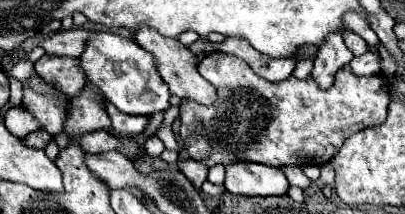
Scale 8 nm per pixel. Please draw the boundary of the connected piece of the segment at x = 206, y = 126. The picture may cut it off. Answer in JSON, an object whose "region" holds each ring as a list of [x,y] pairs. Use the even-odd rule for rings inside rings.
{"region":[[[215,51],[203,57],[199,63],[199,73],[217,89],[217,101],[209,107],[197,101],[181,101],[181,139],[191,159],[213,167],[213,165],[233,165],[235,161],[253,161],[263,165],[323,165],[327,163],[343,145],[343,141],[367,127],[381,125],[387,117],[389,93],[383,75],[357,77],[345,65],[335,75],[331,89],[323,91],[317,87],[313,77],[297,79],[289,77],[279,83],[265,81],[253,73],[253,69],[237,55]],[[271,159],[289,159],[291,163],[271,163]]]}

